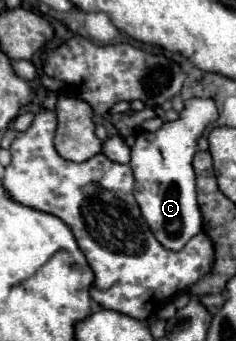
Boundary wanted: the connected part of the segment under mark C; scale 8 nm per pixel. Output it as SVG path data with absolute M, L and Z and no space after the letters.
M190 100L186 102L178 120L164 124L152 134L138 134L138 140L132 148L130 168L136 178L136 202L140 204L142 216L152 234L168 250L182 250L192 236L202 232L202 214L196 204L192 158L196 154L196 140L200 138L204 126L216 118L218 110L212 100Z

